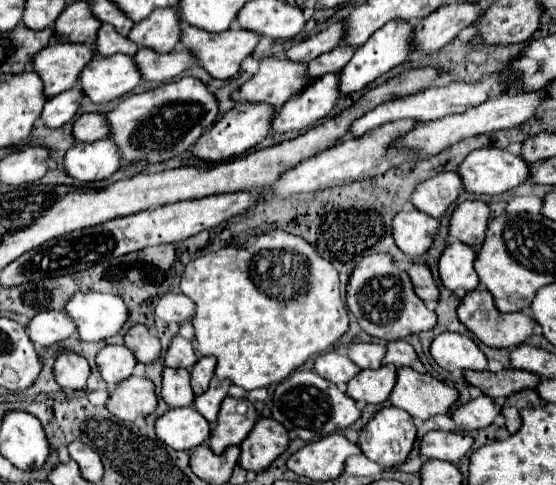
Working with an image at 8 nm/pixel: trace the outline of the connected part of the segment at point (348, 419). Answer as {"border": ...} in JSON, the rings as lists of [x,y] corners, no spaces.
{"border":[[[297,370],[287,380],[277,384],[273,392],[273,408],[271,414],[277,422],[281,422],[287,430],[295,432],[301,440],[319,440],[335,430],[345,430],[361,418],[361,410],[355,400],[341,392],[329,380],[317,376],[315,372]]]}

